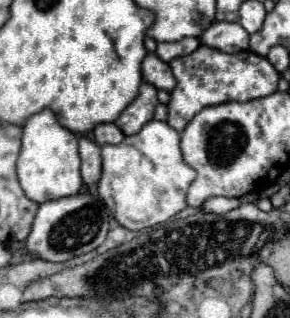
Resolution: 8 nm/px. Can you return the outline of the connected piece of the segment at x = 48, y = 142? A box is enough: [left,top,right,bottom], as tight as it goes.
[18,110,83,204]

